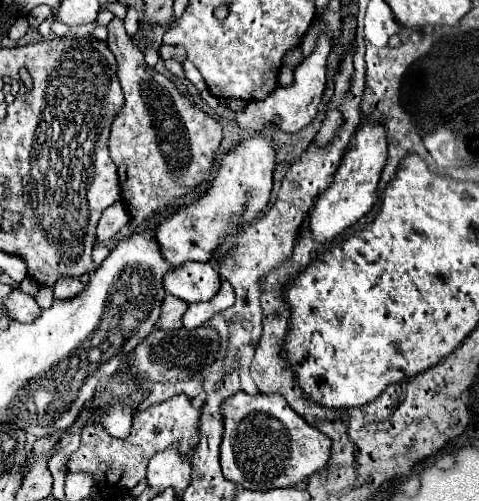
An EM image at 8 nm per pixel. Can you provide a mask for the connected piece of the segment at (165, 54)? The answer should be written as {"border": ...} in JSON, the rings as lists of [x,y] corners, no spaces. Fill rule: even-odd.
{"border":[[[161,46],[159,48],[159,54],[161,54],[161,58],[163,60],[177,60],[177,62],[181,62],[183,64],[183,60],[187,58],[187,52],[185,52],[185,48],[183,46]]]}

